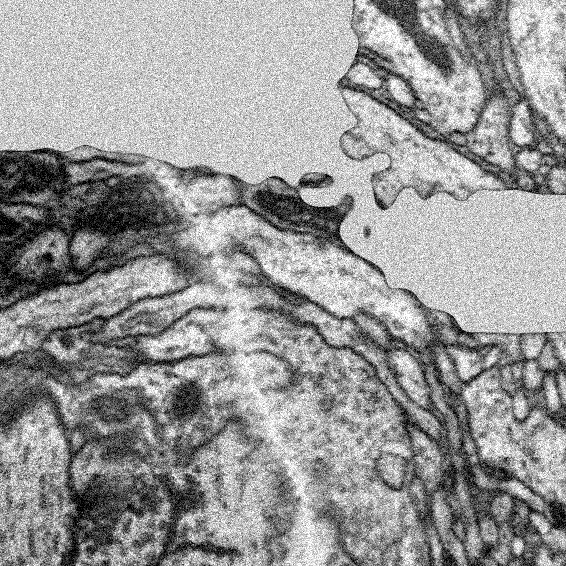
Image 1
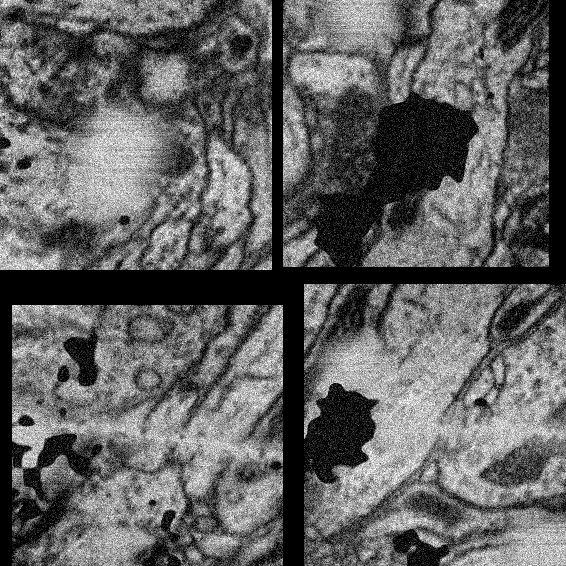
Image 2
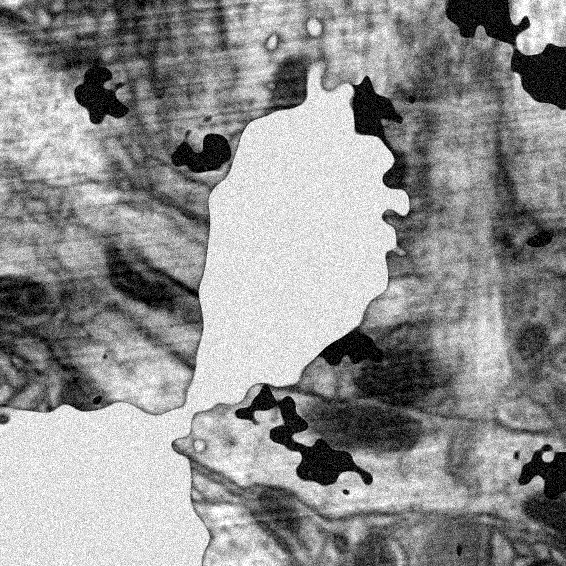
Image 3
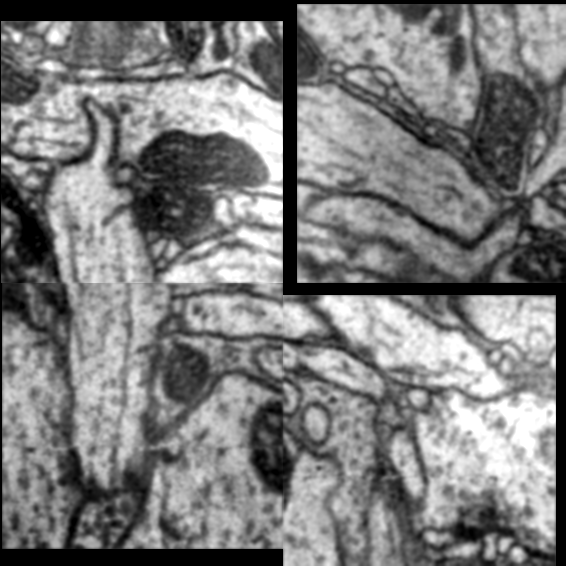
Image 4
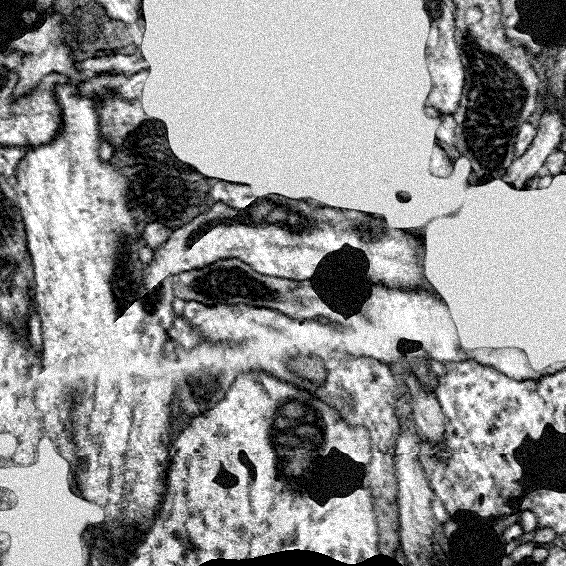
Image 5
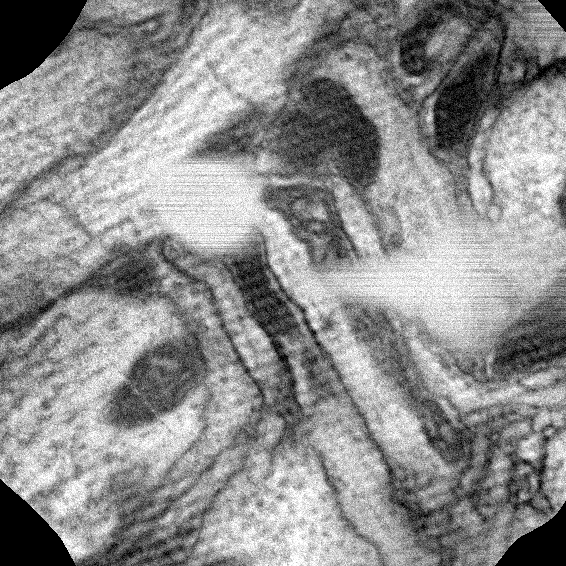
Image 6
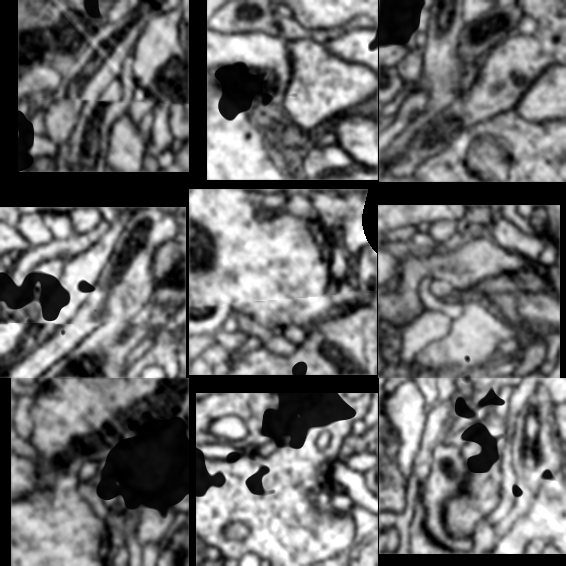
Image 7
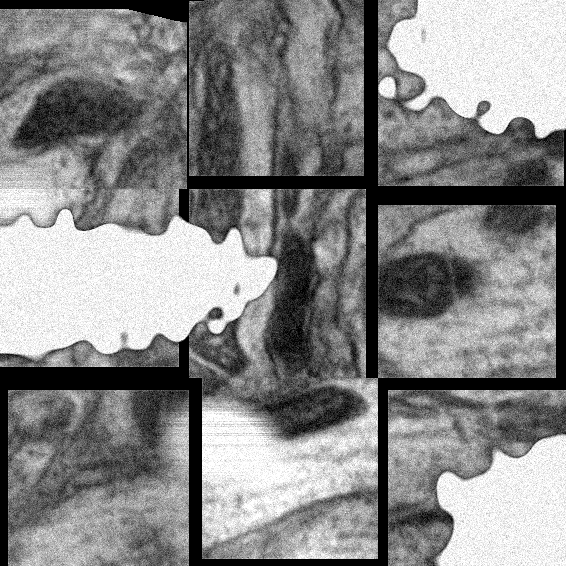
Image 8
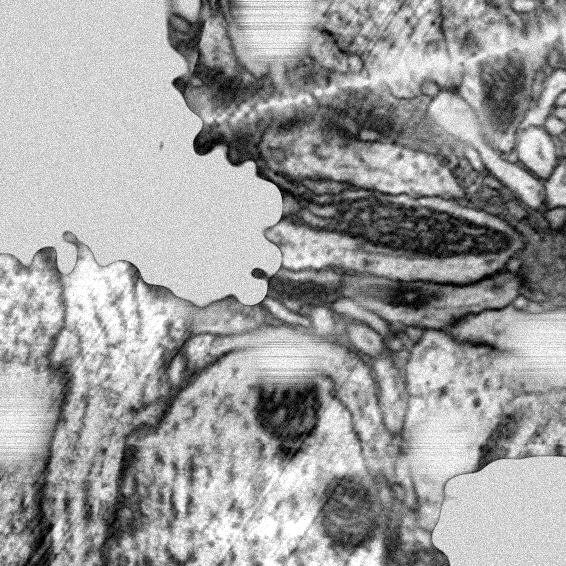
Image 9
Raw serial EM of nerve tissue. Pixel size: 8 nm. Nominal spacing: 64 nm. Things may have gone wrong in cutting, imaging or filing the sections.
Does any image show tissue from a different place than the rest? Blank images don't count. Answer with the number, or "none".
7

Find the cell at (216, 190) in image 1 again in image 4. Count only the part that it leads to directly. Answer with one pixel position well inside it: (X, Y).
(255, 210)

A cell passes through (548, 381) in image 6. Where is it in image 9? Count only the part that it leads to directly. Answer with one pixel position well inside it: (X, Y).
(536, 149)

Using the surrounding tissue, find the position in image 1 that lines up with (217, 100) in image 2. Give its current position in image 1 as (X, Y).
(124, 356)

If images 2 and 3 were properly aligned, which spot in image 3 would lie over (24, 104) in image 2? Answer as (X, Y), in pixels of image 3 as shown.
(420, 30)

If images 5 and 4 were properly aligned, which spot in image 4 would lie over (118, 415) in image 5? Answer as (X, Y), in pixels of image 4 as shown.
(99, 409)

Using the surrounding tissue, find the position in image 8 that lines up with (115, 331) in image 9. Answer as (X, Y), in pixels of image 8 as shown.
(352, 443)

